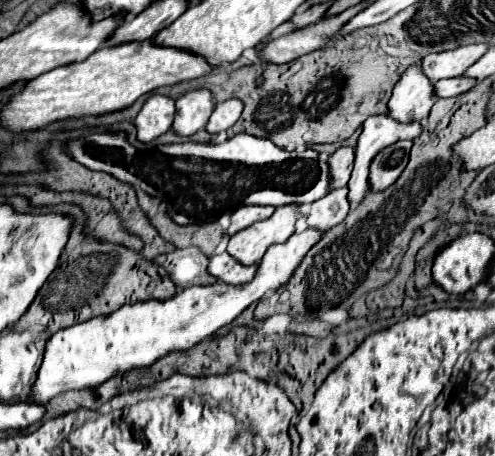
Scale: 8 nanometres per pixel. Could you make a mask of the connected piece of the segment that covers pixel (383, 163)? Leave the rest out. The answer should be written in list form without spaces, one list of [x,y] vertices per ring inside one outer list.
[[[399,140],[387,148],[383,148],[369,166],[369,188],[373,192],[385,190],[391,186],[403,172],[403,168],[409,162],[409,150],[411,150],[411,140]]]

